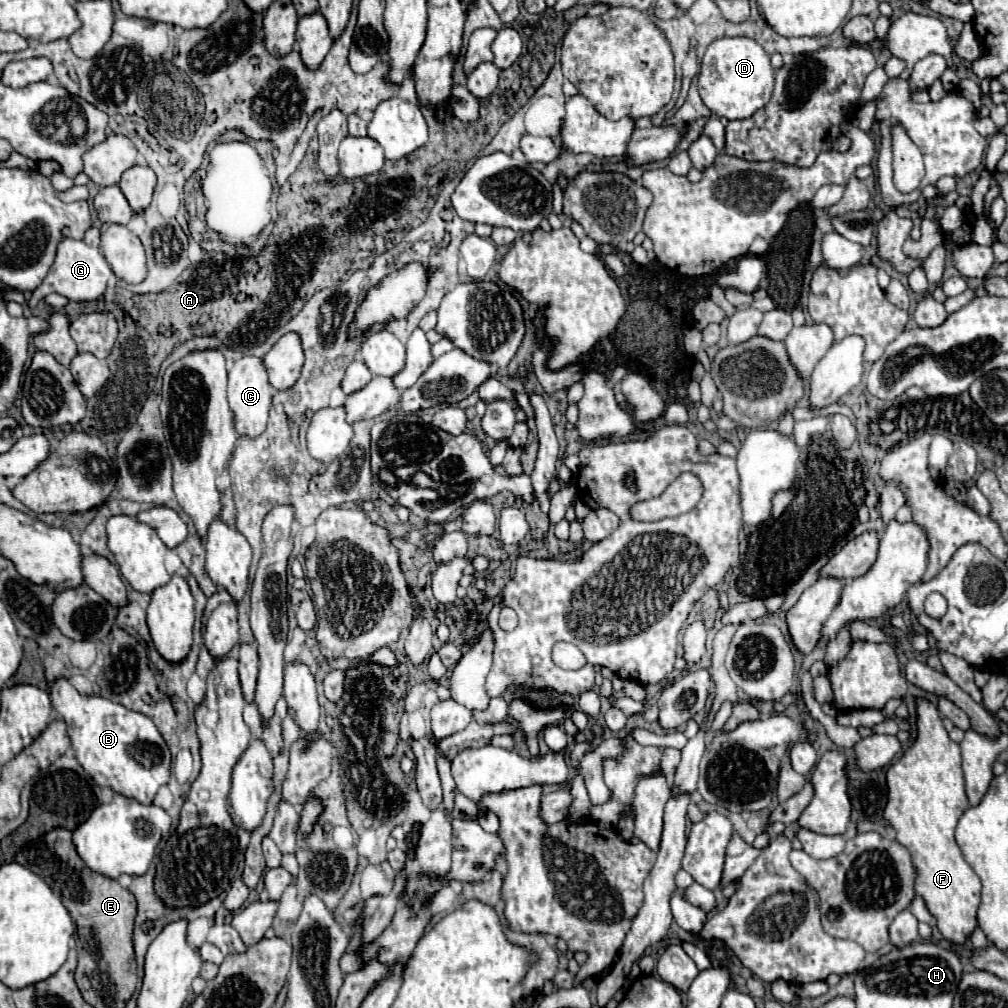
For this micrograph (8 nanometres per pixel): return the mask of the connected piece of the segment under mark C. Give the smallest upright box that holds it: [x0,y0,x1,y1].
[227,355,275,437]

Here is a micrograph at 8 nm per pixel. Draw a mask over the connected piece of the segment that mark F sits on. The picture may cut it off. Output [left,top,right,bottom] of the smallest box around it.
[885,699,981,943]

